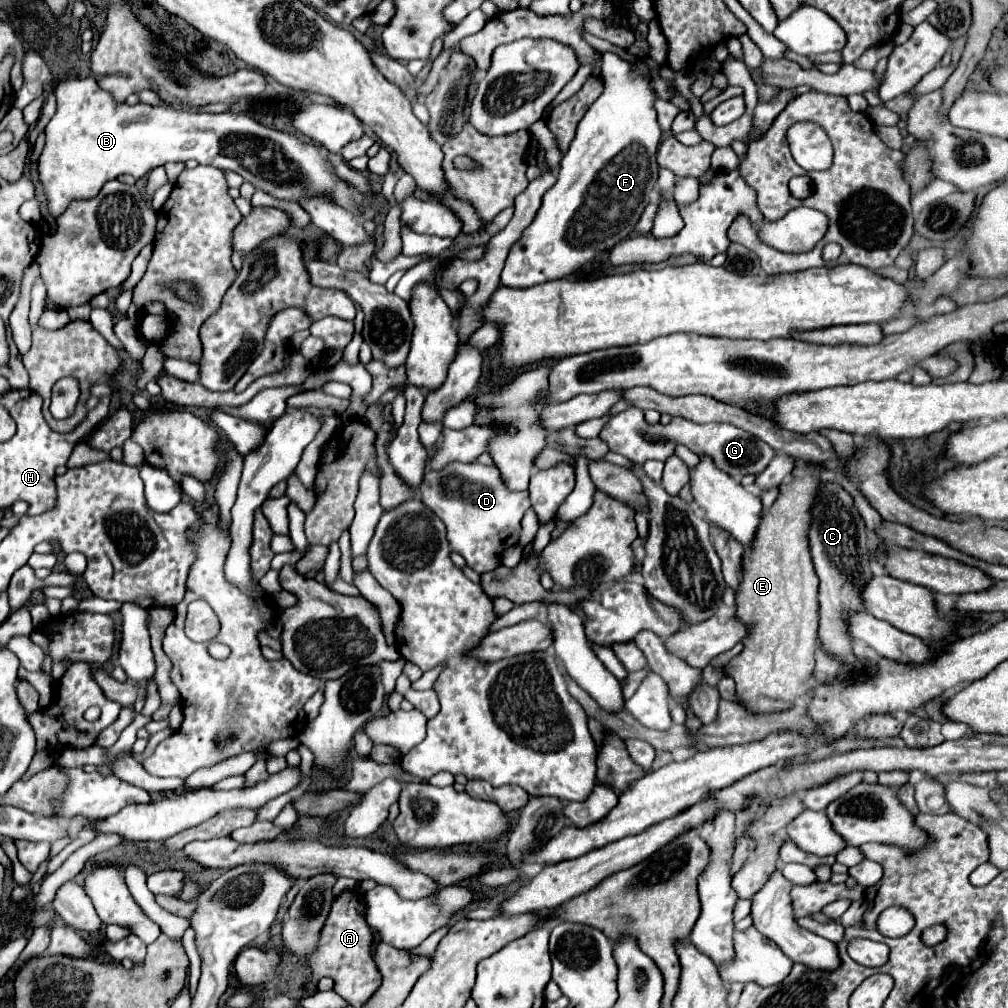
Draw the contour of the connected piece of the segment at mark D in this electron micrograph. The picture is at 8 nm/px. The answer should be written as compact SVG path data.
M450 462L442 470L428 470L418 488L418 498L446 524L452 550L462 554L466 564L478 574L500 566L500 554L518 542L520 520L530 508L528 492L508 492L496 466L478 462Z

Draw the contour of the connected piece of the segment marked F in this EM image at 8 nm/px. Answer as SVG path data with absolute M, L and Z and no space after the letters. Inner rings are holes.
M602 52L600 70L604 82L602 94L580 120L576 136L560 162L556 184L542 196L542 206L532 224L510 248L506 266L502 270L502 284L508 288L528 288L532 284L566 278L592 264L592 260L600 252L610 250L612 246L628 238L656 188L656 150L662 138L662 130L656 118L656 94L652 90L650 78L636 72L628 60L620 58L614 52Z

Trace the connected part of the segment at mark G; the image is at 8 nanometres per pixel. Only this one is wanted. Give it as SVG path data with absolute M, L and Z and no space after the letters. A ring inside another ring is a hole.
M630 408L626 412L620 412L612 416L612 420L604 426L600 432L600 438L610 446L612 452L618 452L626 458L630 458L636 464L644 464L646 460L668 460L674 454L674 448L678 444L684 444L698 456L710 456L722 472L730 476L740 476L740 474L760 474L768 462L774 456L774 450L762 442L760 438L752 436L750 432L732 426L732 424L696 424L686 418L672 418L670 424L648 424L644 418L644 412L640 408Z

